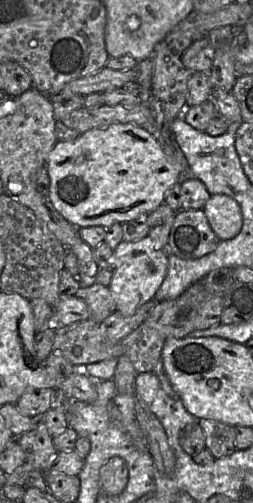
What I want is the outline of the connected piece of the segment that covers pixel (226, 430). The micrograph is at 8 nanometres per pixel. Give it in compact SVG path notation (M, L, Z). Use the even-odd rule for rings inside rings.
M198 419L198 424L205 435L206 449L215 459L229 456L236 450L234 426L211 419Z

